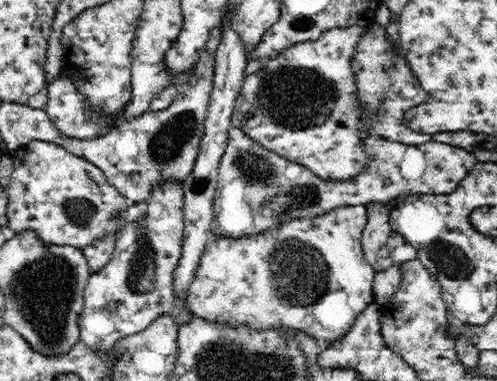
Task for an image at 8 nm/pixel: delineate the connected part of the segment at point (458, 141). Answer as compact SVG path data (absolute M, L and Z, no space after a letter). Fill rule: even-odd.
M370 22L360 27L362 27L362 37L360 38L360 41L358 41L356 49L352 52L350 67L356 85L357 113L365 133L386 137L390 140L400 141L411 146L428 143L432 139L434 142L444 142L446 144L451 144L452 146L464 148L467 151L472 151L477 144L475 133L466 131L445 132L443 134L438 134L435 137L431 137L421 132L414 132L414 130L408 128L408 125L404 124L404 114L410 108L427 100L428 97L426 91L423 89L420 80L418 80L414 71L412 71L412 67L410 67L410 64L408 63L406 54L402 52L400 42L390 37L386 25Z

